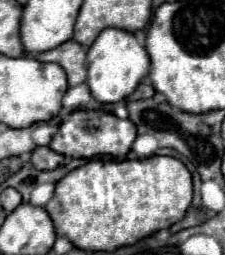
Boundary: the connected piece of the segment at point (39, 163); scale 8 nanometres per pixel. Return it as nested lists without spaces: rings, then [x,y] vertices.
[[[36,147],[32,151],[30,161],[32,161],[32,165],[36,169],[44,171],[44,169],[56,169],[56,167],[60,167],[64,163],[64,157],[58,155],[56,151],[52,151],[50,147]]]

